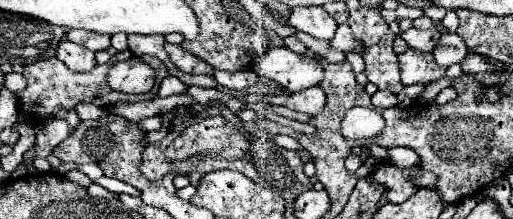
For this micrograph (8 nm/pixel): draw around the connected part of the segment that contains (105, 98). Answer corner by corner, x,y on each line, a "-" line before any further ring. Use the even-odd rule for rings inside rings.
52,57
52,59
44,59
44,61
38,61
38,63
30,63
26,65
24,69
24,77
28,79
28,87
24,91
18,93
18,99
20,99
20,111
30,115
34,121
44,121
48,117
52,117
52,111
58,107
58,105
64,105
66,109
72,109
76,103
80,101
86,101
86,103
94,103
94,105
100,105
102,108
112,108
114,103
120,102
138,102
144,100
150,100
157,97
157,92
162,81
155,81
153,89
145,94
125,94
114,91
108,81
106,81
106,75
110,71
112,63
104,63
104,65
96,65
90,73
76,73
76,71
70,71
60,59

